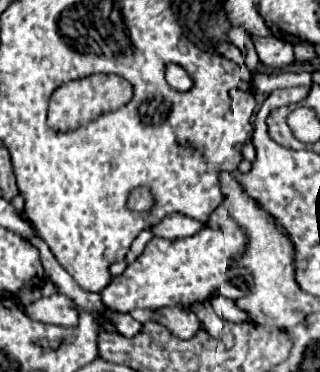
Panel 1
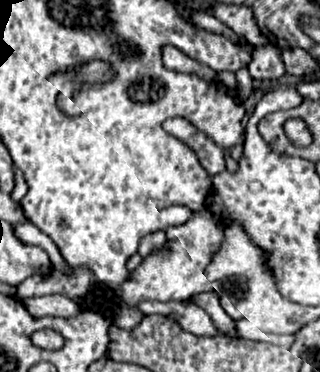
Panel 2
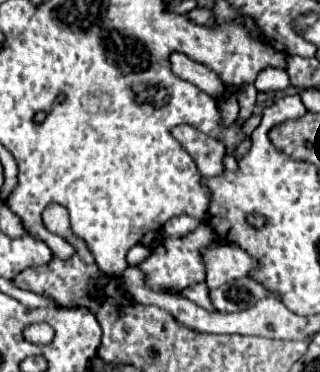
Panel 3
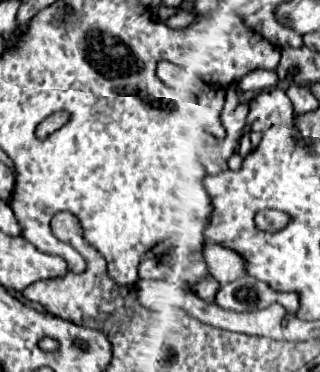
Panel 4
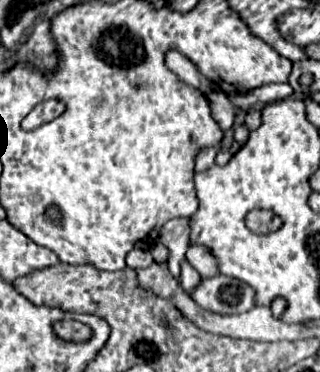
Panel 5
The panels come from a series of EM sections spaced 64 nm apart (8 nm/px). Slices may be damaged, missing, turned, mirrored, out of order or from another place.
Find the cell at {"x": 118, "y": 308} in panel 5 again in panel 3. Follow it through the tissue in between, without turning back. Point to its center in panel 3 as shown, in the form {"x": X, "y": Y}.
{"x": 194, "y": 371}

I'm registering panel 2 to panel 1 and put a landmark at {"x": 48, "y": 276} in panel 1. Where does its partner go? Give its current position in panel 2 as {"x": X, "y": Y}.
{"x": 55, "y": 270}

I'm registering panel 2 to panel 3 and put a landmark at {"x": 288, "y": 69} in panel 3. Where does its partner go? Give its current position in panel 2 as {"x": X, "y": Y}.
{"x": 281, "y": 63}

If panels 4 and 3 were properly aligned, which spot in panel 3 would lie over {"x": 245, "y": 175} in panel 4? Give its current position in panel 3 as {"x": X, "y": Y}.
{"x": 235, "y": 175}

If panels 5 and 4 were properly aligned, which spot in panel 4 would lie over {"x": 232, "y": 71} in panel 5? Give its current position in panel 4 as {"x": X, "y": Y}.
{"x": 222, "y": 69}

